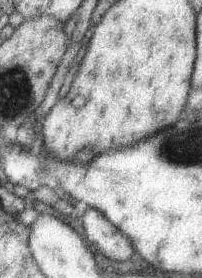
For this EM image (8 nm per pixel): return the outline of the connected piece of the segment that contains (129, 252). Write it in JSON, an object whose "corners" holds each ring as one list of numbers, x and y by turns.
{"corners":[[88,207,81,216,84,236,88,244,96,248,107,259,118,262,135,258,135,250,130,240,112,226,96,208]]}

